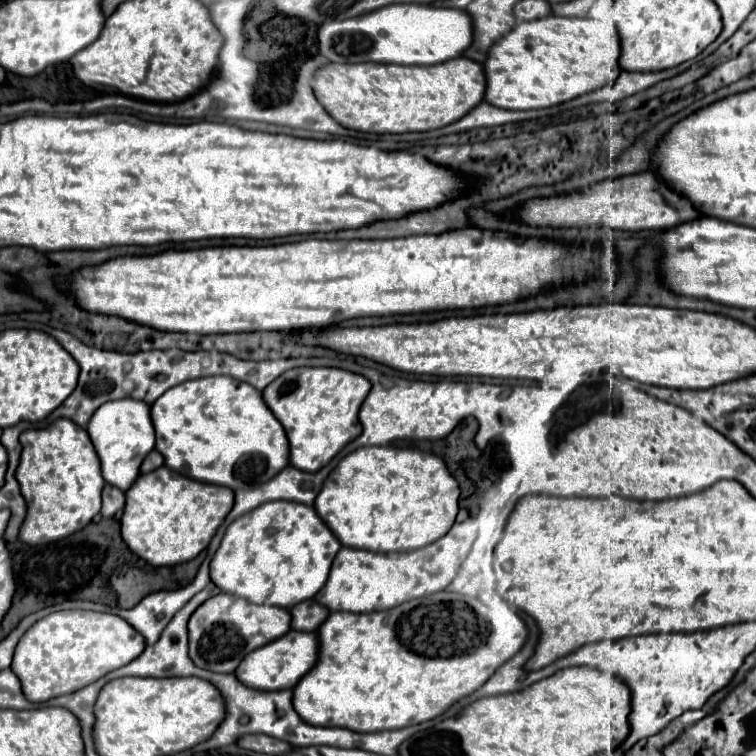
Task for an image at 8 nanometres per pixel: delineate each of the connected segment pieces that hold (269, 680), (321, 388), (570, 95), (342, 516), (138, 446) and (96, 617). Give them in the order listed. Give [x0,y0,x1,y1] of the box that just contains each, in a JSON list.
[[238,631,318,691],[262,367,370,471],[484,15,622,109],[314,447,460,551],[88,399,154,491],[10,611,144,703]]

